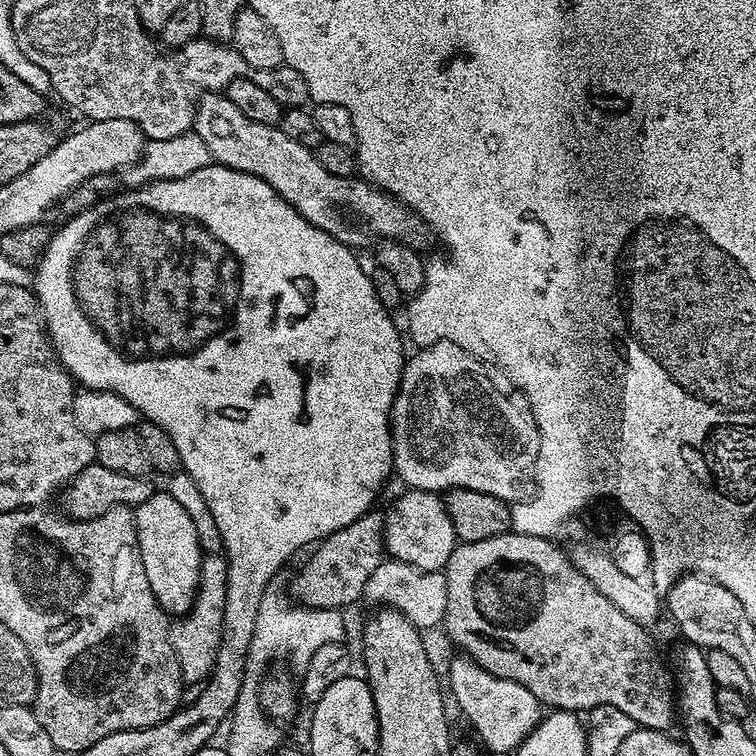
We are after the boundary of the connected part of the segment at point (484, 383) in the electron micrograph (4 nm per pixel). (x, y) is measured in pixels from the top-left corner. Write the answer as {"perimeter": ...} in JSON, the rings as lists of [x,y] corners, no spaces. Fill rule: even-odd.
{"perimeter":[[[439,340],[437,344],[430,344],[416,350],[404,361],[404,373],[398,386],[398,394],[394,398],[392,418],[390,421],[392,430],[392,463],[395,475],[405,480],[408,488],[421,488],[427,492],[443,493],[449,488],[465,488],[466,490],[478,490],[478,494],[494,494],[494,498],[502,498],[509,502],[525,499],[524,487],[531,485],[534,480],[536,463],[538,462],[538,422],[534,422],[534,414],[530,410],[530,402],[521,394],[519,388],[515,388],[497,368],[491,364],[479,360],[477,356],[470,355],[462,346],[454,346],[454,342]]]}

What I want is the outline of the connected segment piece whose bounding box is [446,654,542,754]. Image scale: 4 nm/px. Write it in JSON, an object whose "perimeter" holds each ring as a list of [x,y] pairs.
{"perimeter":[[[456,654],[449,662],[446,684],[452,687],[452,696],[457,706],[480,731],[479,739],[485,745],[488,743],[496,752],[515,753],[520,743],[536,729],[542,719],[541,702],[534,698],[534,694],[530,694],[530,690],[526,690],[526,686],[518,686],[518,682],[510,682],[482,670],[482,666],[475,664],[469,656]]]}

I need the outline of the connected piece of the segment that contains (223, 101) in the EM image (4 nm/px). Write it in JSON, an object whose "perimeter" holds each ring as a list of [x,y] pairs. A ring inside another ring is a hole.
{"perimeter":[[[205,92],[198,100],[198,107],[195,114],[194,132],[201,136],[209,151],[211,159],[218,164],[225,164],[227,168],[242,170],[246,174],[254,174],[270,186],[278,195],[292,204],[302,215],[314,226],[326,230],[338,242],[342,242],[347,248],[361,250],[367,246],[371,240],[375,242],[408,242],[411,236],[416,236],[422,229],[422,221],[411,208],[401,204],[394,196],[388,195],[375,184],[369,184],[363,178],[353,178],[350,176],[335,176],[330,174],[318,162],[315,151],[306,146],[298,146],[294,138],[286,138],[286,134],[274,124],[259,124],[246,118],[246,114],[241,114],[238,106],[230,102],[227,94],[220,92]]]}

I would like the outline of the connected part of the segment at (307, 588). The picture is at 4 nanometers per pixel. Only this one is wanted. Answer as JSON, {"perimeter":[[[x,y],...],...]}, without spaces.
{"perimeter":[[[369,510],[362,514],[354,522],[350,522],[350,526],[330,534],[311,549],[312,557],[301,566],[300,573],[296,576],[296,588],[307,607],[344,610],[347,609],[347,604],[363,597],[366,582],[386,556],[385,513],[376,511]]]}

